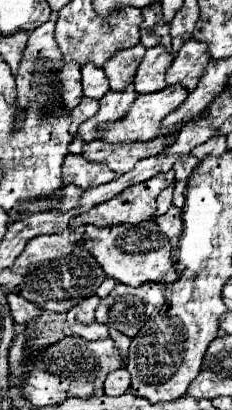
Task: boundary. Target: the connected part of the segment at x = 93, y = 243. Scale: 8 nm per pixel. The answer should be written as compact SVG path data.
M144 220L140 224L120 224L120 226L84 226L84 240L82 246L96 258L96 262L102 266L106 276L128 284L138 286L144 282L174 282L178 280L178 274L174 272L172 262L172 246L170 240L162 234L162 230L156 226L154 220Z

